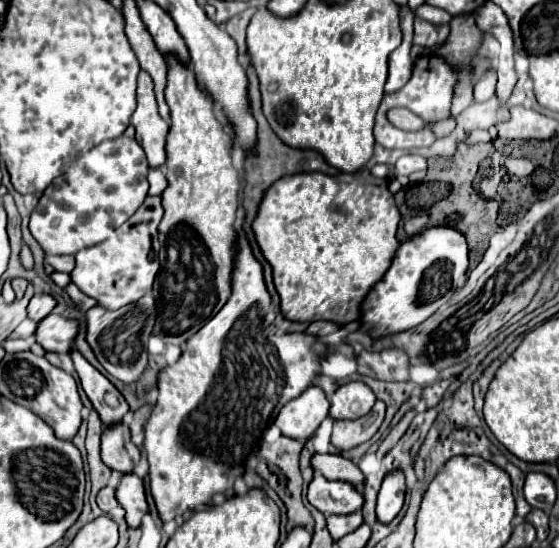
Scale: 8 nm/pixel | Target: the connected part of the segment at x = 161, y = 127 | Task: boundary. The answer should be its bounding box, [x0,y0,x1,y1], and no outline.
[131,71,169,167]

